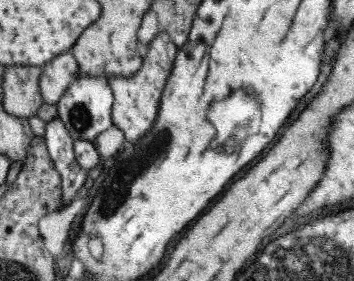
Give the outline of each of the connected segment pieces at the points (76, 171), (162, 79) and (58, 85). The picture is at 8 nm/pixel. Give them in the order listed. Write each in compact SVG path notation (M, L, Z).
M56 116L45 123L42 139L50 160L60 176L62 194L60 206L65 206L75 196L75 192L83 188L86 171L75 161L72 151L73 139L59 117Z
M157 33L145 48L141 48L141 64L136 73L129 78L109 78L112 92L110 117L112 124L123 133L124 139L131 144L151 130L156 118L161 90L168 79L177 47L165 33Z
M58 54L41 66L38 89L42 102L55 105L77 72L78 66L72 54Z

